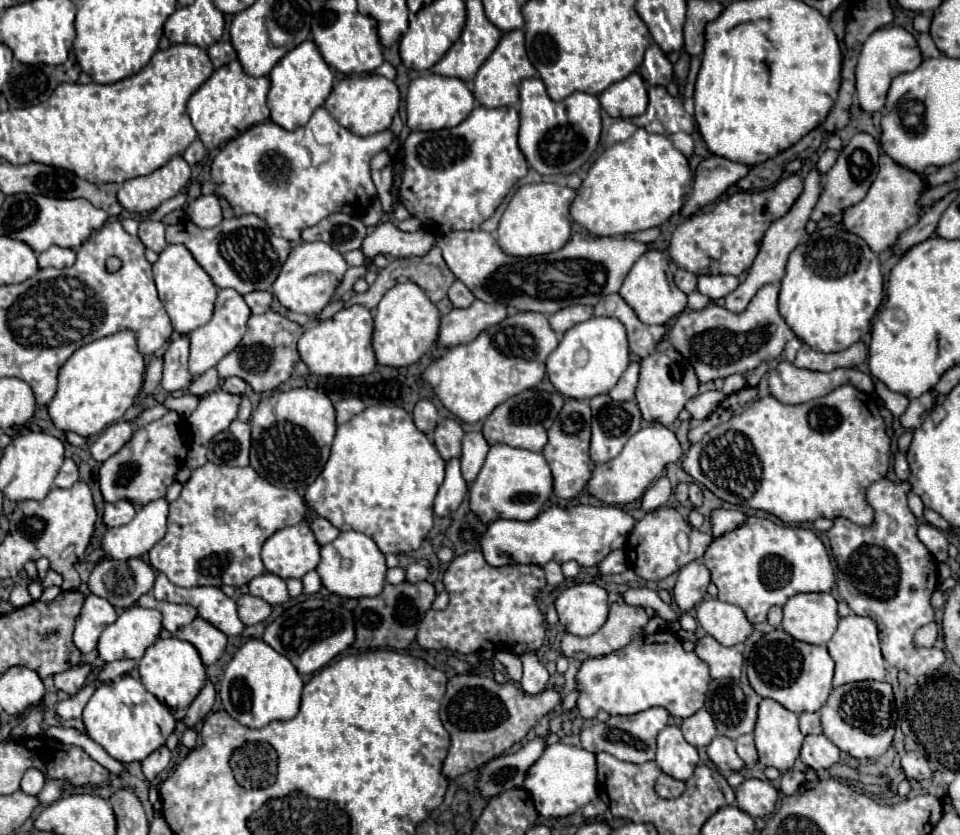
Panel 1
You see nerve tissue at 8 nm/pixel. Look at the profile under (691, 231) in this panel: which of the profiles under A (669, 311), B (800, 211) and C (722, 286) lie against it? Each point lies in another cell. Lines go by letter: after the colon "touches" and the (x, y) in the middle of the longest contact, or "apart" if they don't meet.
A: touches (669, 257)
B: touches (775, 221)
C: touches (718, 274)

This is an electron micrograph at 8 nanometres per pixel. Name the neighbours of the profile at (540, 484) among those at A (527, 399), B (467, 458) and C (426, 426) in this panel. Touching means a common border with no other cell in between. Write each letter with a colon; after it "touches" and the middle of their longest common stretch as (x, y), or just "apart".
A: touches (516, 448)
B: touches (481, 465)
C: apart

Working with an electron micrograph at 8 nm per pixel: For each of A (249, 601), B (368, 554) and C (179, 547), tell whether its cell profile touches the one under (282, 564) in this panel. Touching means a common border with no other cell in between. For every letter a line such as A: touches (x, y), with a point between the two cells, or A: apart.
A: apart
B: touches (320, 558)
C: touches (270, 536)

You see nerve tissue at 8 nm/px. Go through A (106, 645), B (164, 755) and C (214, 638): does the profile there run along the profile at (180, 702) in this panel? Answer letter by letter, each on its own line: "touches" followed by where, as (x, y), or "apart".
A: touches (147, 648)
B: apart
C: touches (193, 646)

